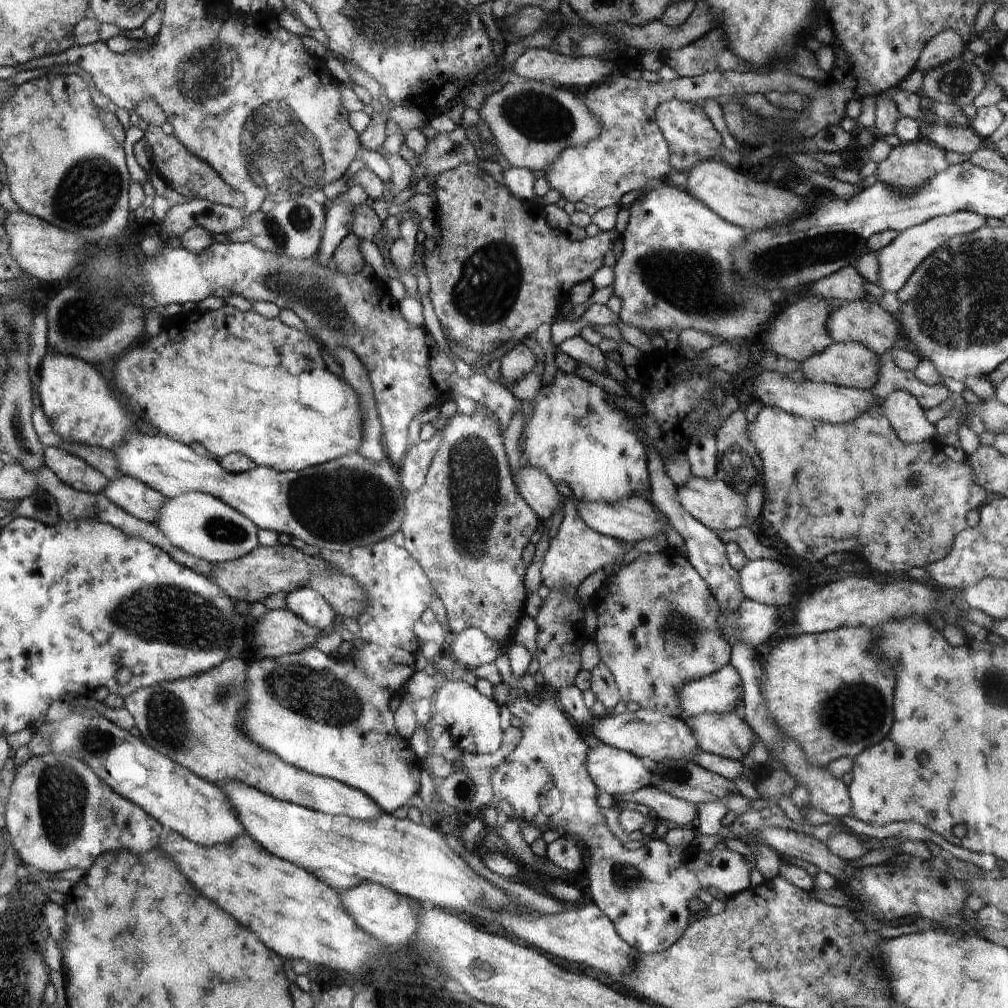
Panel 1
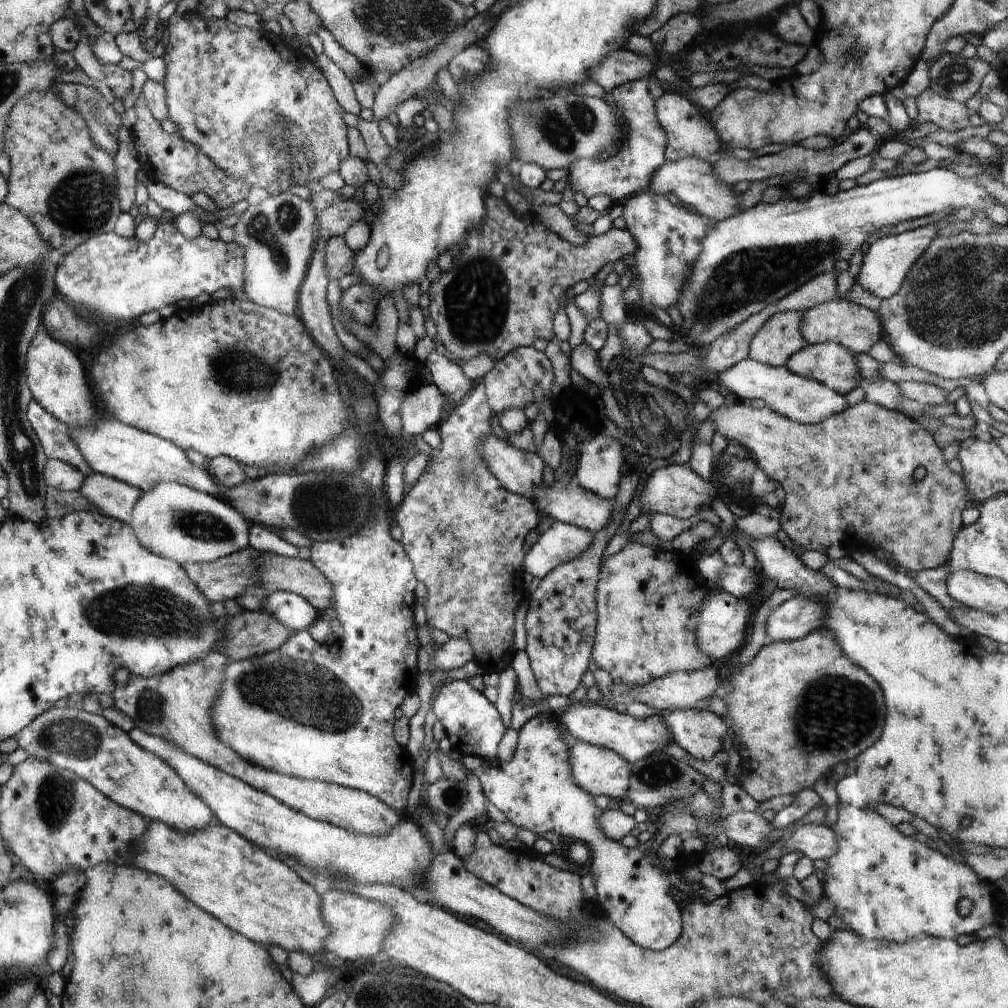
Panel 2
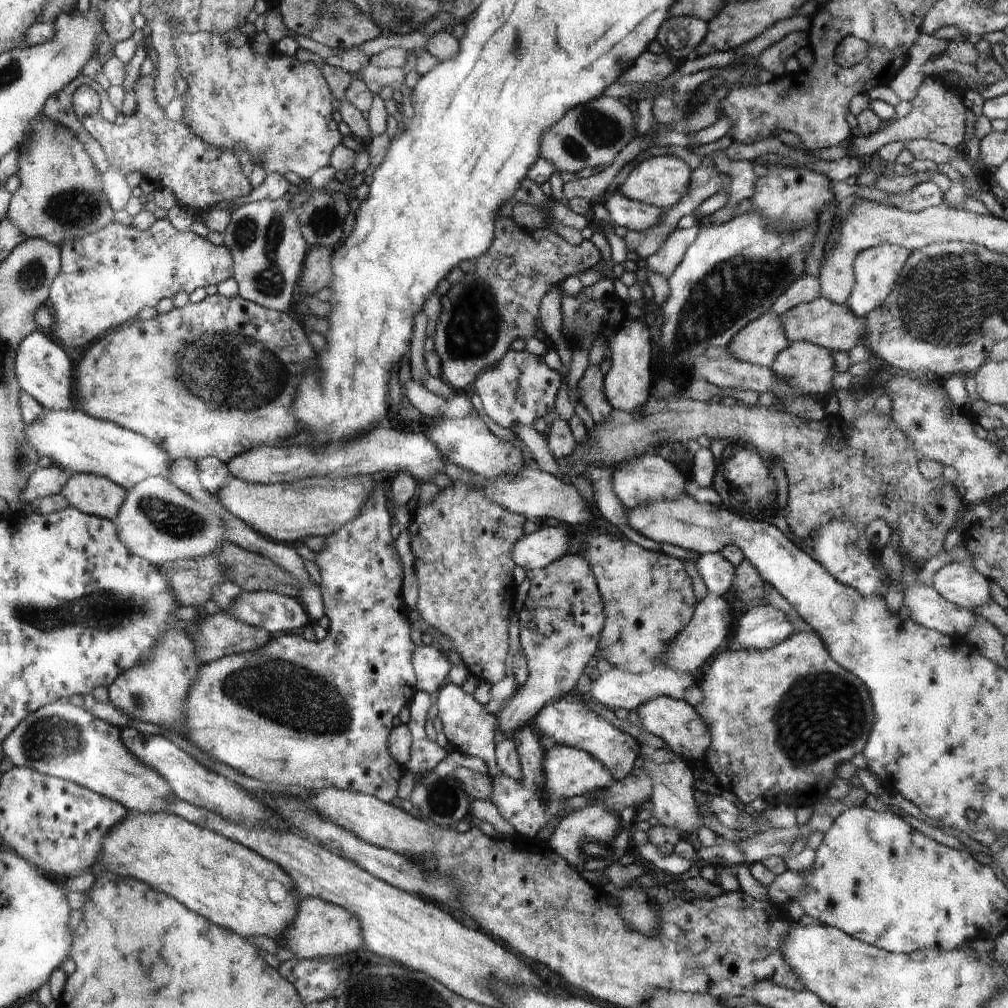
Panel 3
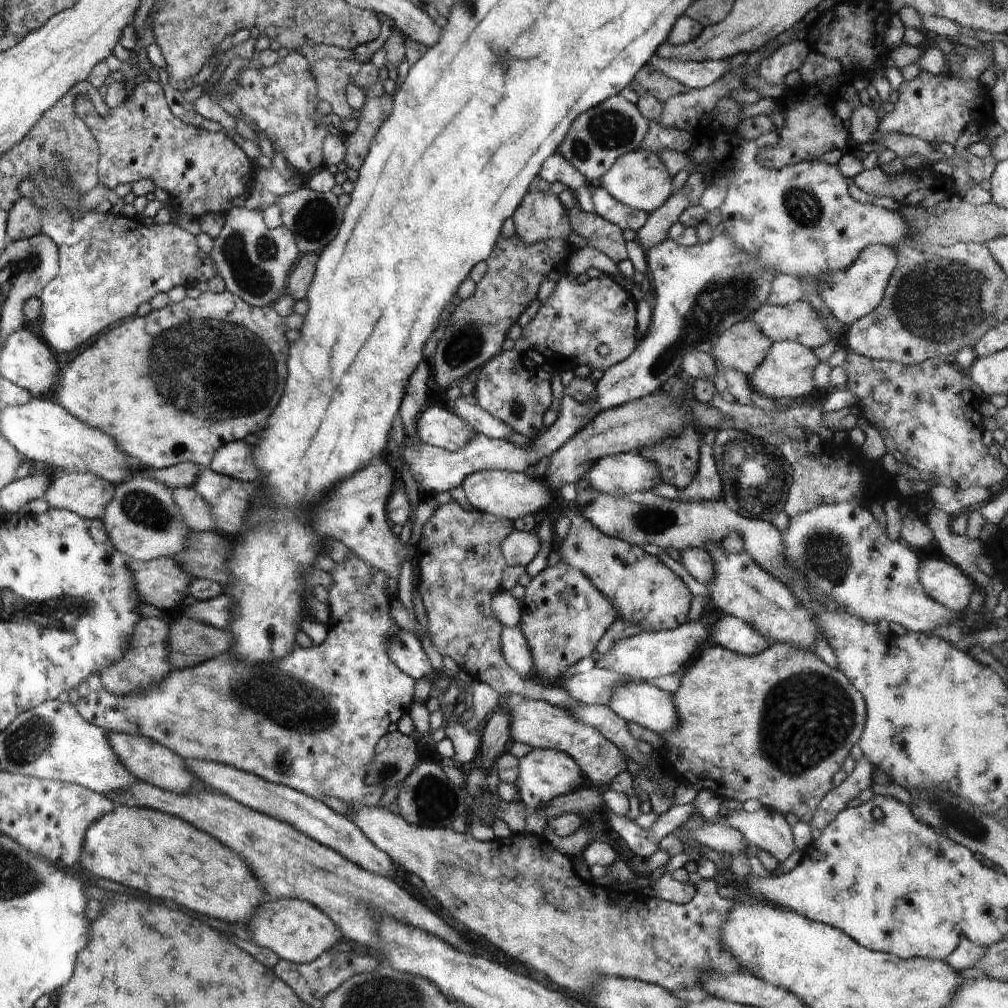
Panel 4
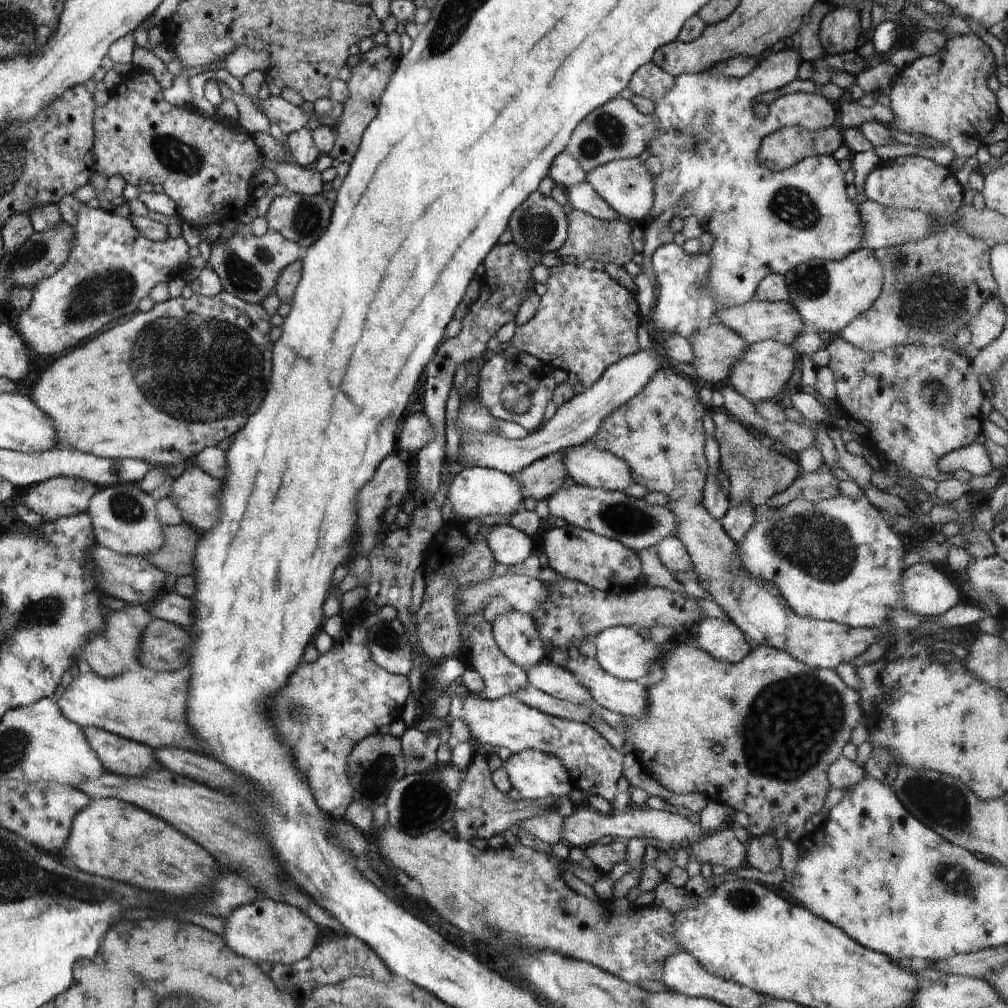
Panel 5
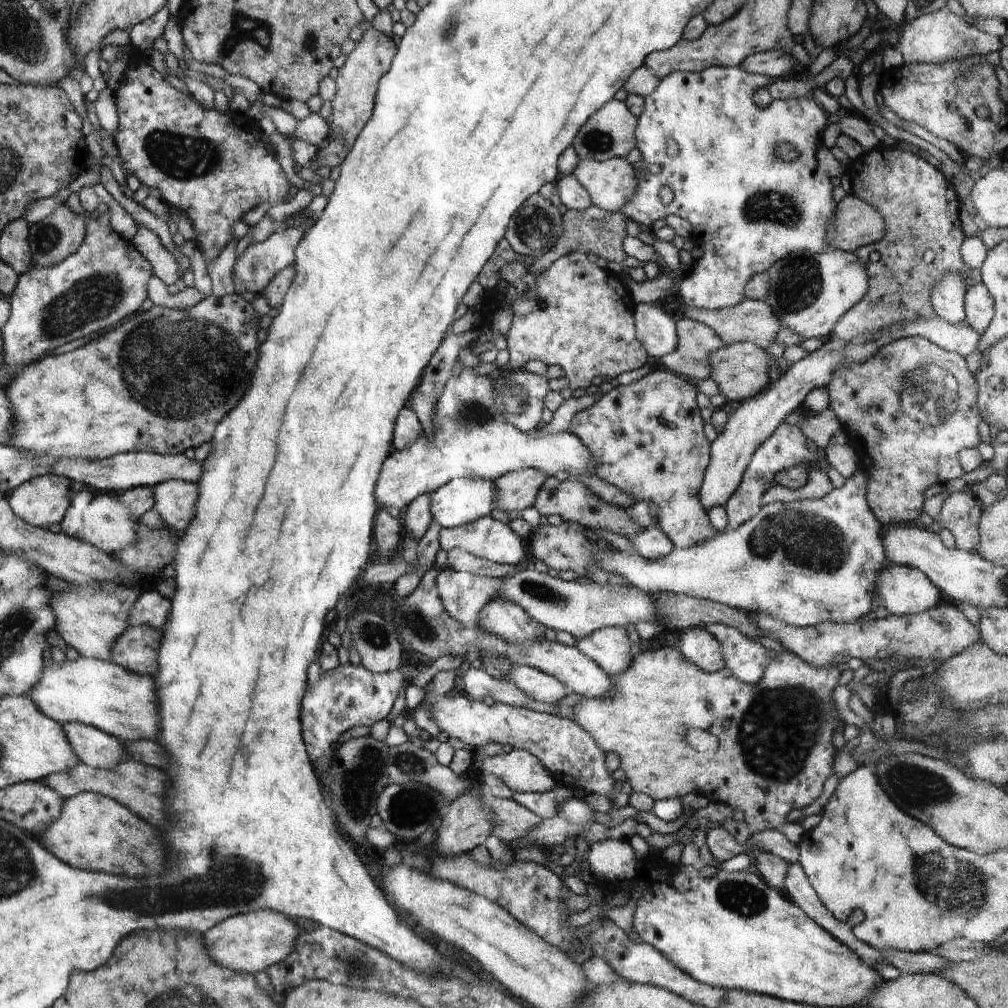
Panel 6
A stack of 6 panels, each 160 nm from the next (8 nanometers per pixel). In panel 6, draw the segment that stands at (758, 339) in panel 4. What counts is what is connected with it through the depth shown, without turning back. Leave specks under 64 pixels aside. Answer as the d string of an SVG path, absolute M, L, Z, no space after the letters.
M686 316L675 317L677 347L657 360L659 368L680 375L692 382L711 378L711 354L726 346L708 325Z

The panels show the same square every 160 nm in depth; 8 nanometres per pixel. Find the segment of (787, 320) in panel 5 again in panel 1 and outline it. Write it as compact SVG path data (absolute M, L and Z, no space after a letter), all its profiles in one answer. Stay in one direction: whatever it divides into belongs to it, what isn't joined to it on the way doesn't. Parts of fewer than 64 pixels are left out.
M866 300L845 302L841 307L834 309L830 313L827 329L834 342L860 343L876 354L888 352L901 335L900 325L895 316L882 309L878 303Z

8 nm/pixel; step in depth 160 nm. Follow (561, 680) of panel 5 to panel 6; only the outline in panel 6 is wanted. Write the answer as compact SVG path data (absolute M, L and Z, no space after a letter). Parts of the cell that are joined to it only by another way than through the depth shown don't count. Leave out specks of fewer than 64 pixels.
M514 665L506 680L518 685L532 700L557 704L570 693L567 686L555 676L528 665Z

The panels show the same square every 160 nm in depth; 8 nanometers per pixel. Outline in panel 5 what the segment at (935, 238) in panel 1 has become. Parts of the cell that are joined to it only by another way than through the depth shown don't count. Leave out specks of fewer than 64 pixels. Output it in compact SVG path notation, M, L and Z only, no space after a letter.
M864 248L856 249L839 261L822 259L804 261L784 276L789 294L788 301L800 313L804 326L818 333L830 332L834 337L840 334L849 322L872 306L872 303L881 295L883 287L883 266L874 250Z

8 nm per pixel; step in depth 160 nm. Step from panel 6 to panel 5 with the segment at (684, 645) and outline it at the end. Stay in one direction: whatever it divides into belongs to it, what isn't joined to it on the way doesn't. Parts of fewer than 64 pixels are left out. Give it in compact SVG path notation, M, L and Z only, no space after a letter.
M706 617L697 629L696 639L700 649L718 660L740 662L753 648L745 634L730 619Z

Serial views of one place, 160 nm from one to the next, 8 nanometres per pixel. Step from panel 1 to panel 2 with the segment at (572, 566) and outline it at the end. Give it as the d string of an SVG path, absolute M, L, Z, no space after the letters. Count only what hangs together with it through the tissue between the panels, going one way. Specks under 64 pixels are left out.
M555 521L525 553L526 572L544 578L558 565L578 558L590 548L594 533L562 521Z

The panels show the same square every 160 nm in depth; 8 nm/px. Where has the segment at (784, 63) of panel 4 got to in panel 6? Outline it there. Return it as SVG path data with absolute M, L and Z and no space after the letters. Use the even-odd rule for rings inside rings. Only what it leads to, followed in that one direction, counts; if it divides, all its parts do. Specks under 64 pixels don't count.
M740 66L735 67L708 67L706 70L703 70L699 73L689 73L684 71L674 71L673 73L670 73L668 76L665 76L663 79L660 80L658 83L658 86L652 91L652 94L649 94L645 98L645 107L643 110L643 113L637 117L637 125L635 128L635 137L636 137L636 144L637 148L641 152L642 159L644 162L648 164L658 164L660 166L660 172L656 172L656 174L651 174L648 172L638 172L637 173L637 190L635 191L635 195L623 206L623 209L620 211L625 214L625 216L628 219L636 220L637 224L644 224L644 229L650 230L650 225L654 224L656 220L662 220L662 218L666 218L668 215L676 215L682 218L685 218L690 222L690 224L693 226L693 232L692 236L700 236L700 242L704 244L706 242L706 238L708 238L708 258L706 258L706 254L704 254L704 258L700 258L700 260L696 261L690 270L687 272L686 275L684 275L684 279L682 282L680 282L680 286L678 286L678 296L682 298L682 301L684 302L686 307L696 307L699 309L706 309L706 310L718 310L723 309L726 307L731 307L734 305L737 305L738 303L741 303L742 301L746 300L745 298L745 288L747 285L747 282L751 279L752 275L763 273L764 271L767 271L775 262L778 262L779 260L782 260L783 258L786 258L790 253L801 251L801 250L809 250L813 253L819 253L819 252L826 252L830 250L829 242L829 223L831 222L831 216L835 214L835 208L837 207L837 203L834 201L834 198L832 197L831 191L833 191L834 186L831 185L831 177L828 176L828 174L820 168L818 165L818 161L816 160L816 153L817 150L820 148L820 141L819 136L822 133L823 129L827 126L828 119L827 113L823 110L823 107L821 105L818 105L817 101L814 99L811 99L809 97L802 97L797 99L790 99L790 100L773 100L770 105L768 105L766 108L760 108L753 99L753 94L758 89L764 89L766 88L766 85L769 85L768 82L770 80L768 79L769 76L759 75L759 74L752 74L749 73L747 70L744 70ZM778 145L792 145L799 154L797 157L791 162L787 163L784 162L782 159L779 159L777 157L777 146ZM662 186L669 186L670 190L672 190L674 198L670 204L663 204L662 201L660 201L660 197L658 196L658 192L660 192L660 188Z

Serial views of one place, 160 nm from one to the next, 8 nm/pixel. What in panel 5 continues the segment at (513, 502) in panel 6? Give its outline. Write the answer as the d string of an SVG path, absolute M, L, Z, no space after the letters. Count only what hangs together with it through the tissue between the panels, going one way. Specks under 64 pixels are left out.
M567 450L538 459L512 475L522 485L523 498L532 496L538 501L547 499L562 488L564 478L569 475L563 461Z

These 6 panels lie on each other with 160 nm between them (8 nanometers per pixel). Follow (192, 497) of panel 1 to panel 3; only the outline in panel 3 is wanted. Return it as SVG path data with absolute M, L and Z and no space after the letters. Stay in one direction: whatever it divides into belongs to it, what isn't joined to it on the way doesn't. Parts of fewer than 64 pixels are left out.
M162 476L146 478L130 489L120 513L112 522L116 524L118 539L129 548L129 551L138 558L144 558L146 562L158 566L174 560L207 557L214 554L215 550L226 541L224 519L215 510L196 502L192 496L188 496Z

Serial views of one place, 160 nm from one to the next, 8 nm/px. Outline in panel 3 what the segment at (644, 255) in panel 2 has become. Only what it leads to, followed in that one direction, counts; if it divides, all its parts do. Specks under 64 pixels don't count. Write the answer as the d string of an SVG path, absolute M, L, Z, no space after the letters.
M620 192L604 194L604 204L614 226L624 226L628 231L642 232L655 227L664 212L657 206L628 198Z

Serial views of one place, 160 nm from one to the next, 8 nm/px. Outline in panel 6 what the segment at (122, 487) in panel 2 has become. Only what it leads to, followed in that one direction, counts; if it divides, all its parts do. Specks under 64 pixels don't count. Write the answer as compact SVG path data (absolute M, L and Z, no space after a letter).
M50 474L37 476L26 481L24 485L20 485L5 497L8 499L15 515L18 515L32 526L46 529L52 524L61 524L65 514L72 508L73 498L77 496L77 492L85 488L85 485L76 482L74 479Z

